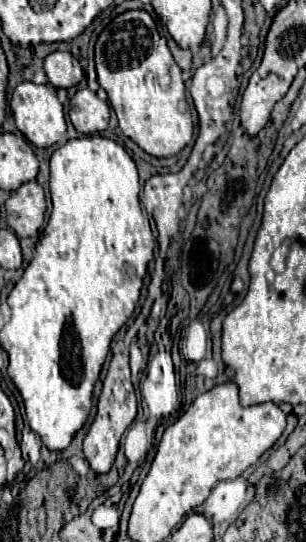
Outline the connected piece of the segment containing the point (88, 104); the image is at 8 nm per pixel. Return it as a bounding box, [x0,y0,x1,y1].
[69,88,109,132]

